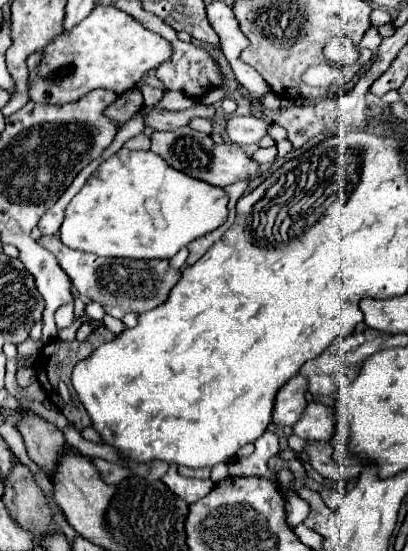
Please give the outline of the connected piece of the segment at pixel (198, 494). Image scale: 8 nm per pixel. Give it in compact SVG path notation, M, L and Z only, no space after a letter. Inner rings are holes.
M176 464L170 465L166 476L162 478L162 482L168 486L168 490L176 498L182 498L186 504L194 504L196 500L204 498L214 488L212 480L196 480L196 478L184 478L184 476L180 476Z

